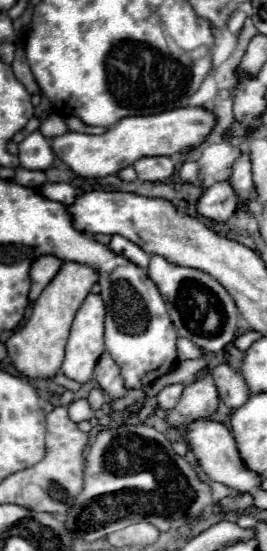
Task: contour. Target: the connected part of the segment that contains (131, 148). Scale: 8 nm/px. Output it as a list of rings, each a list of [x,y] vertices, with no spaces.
[[[202,106],[196,108],[174,108],[152,116],[128,116],[108,128],[102,136],[66,132],[64,136],[52,138],[52,150],[80,176],[104,178],[132,166],[144,156],[174,156],[198,148],[214,130],[216,116]]]

